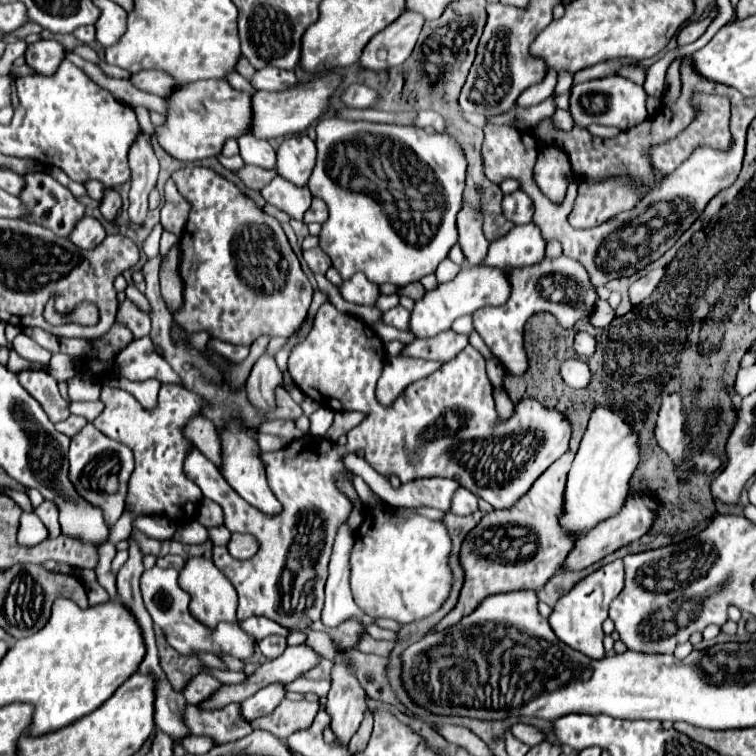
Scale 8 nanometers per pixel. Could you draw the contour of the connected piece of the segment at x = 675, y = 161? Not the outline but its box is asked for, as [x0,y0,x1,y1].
[651,95,732,173]

